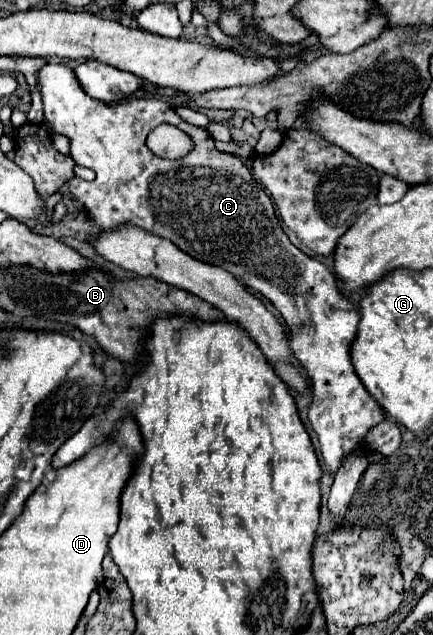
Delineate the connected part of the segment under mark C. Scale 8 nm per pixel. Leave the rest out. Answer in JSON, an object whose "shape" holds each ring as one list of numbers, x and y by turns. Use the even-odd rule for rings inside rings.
{"shape":[[55,59,37,71,37,83,39,83,41,99,43,99,45,119,53,125,55,133,65,135,69,139,71,143,69,155,73,157,73,161,77,165,93,169,97,175,93,181,79,181,77,177,69,181,71,193,83,203,91,219,97,223,95,229,97,231,113,229,129,221,133,225,139,225,143,229,149,229,155,235,161,235,173,241,181,251,195,257,197,261,223,267,225,271,235,275,239,281,243,281,243,285,267,297,287,321,291,329,289,341,291,341,293,355,299,359,299,363,303,365,303,369,313,381,315,397,309,407,309,421,313,431,319,437,319,449,321,449,327,473,335,475,347,455,355,451,363,451,363,453,369,451,365,445,367,443,365,437,371,431,371,427,379,425,385,417,379,403,363,387,351,363,351,345,357,333,359,313,337,289,337,281,331,275,331,271,317,259,301,253,289,241,289,237,279,225,271,199,261,189,261,185,253,179,247,165,231,153,217,151,213,137,205,129,183,121,165,101,141,97,141,99,131,99,127,103,105,105,103,101,89,97,81,89,75,77,75,71],[161,123,177,125,181,131,185,131,193,139,195,147,187,157,171,161,171,159,157,157,153,151,147,149,145,145,147,133]]}

